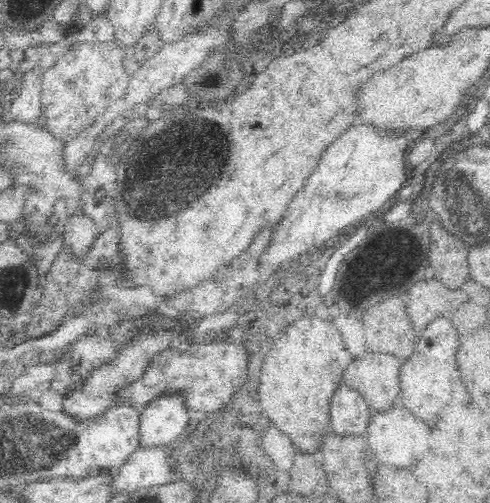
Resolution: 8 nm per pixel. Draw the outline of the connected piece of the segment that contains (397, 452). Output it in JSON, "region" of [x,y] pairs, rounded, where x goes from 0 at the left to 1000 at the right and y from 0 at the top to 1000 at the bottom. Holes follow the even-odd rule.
{"region":[[[822,809],[769,817],[753,829],[753,845],[749,845],[749,877],[757,885],[757,897],[769,905],[769,913],[782,920],[818,924],[818,928],[847,924],[847,913],[855,913],[859,901],[871,897],[871,885],[880,873],[876,865],[880,865],[876,849]],[[851,897],[855,897],[855,905],[851,905]]]}

